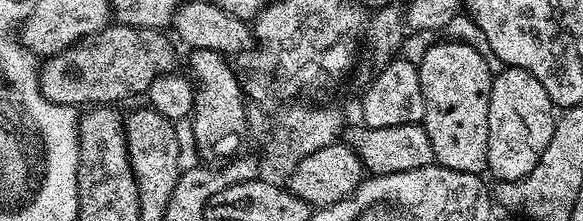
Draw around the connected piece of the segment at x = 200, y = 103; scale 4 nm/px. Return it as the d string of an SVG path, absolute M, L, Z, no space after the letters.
M195 49L189 56L189 72L198 84L194 91L194 112L189 122L190 129L194 132L194 145L202 157L233 158L241 150L238 148L242 145L242 136L245 138L248 133L248 102L234 73L233 64L228 60L227 54L207 49Z

